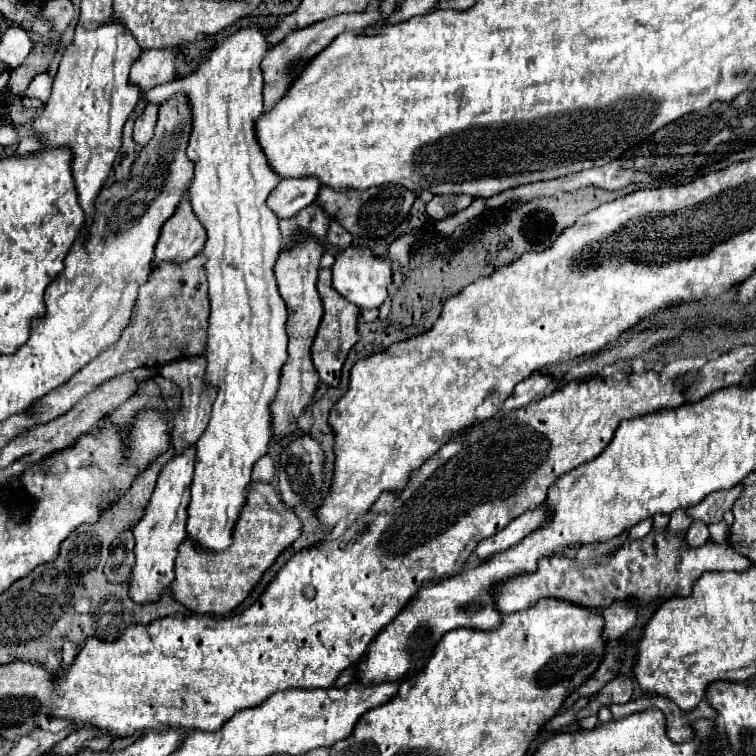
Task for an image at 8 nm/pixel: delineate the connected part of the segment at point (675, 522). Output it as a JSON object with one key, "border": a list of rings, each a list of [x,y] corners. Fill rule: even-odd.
{"border":[[[675,511],[675,513],[671,515],[671,521],[669,521],[669,525],[667,525],[667,529],[669,529],[671,533],[675,533],[675,531],[681,531],[681,533],[685,533],[689,527],[691,527],[691,521],[687,519],[685,511]]]}

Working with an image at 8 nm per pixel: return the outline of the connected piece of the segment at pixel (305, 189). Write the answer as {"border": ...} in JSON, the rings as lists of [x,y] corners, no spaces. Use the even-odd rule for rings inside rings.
{"border":[[[293,179],[293,181],[281,181],[277,189],[269,195],[267,207],[279,217],[295,217],[303,207],[311,205],[317,199],[319,183],[315,179]]]}

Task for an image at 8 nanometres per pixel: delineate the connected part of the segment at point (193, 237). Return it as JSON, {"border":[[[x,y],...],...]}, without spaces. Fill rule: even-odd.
{"border":[[[185,199],[179,203],[173,217],[163,225],[151,267],[155,269],[161,263],[181,265],[197,255],[199,247],[203,247],[203,227],[195,221],[191,205]]]}

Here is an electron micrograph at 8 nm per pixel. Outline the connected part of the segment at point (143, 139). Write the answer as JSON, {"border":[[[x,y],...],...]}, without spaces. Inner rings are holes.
{"border":[[[149,105],[145,109],[145,113],[135,121],[135,129],[133,129],[133,139],[137,145],[147,145],[149,139],[153,137],[153,129],[157,123],[157,105]]]}

